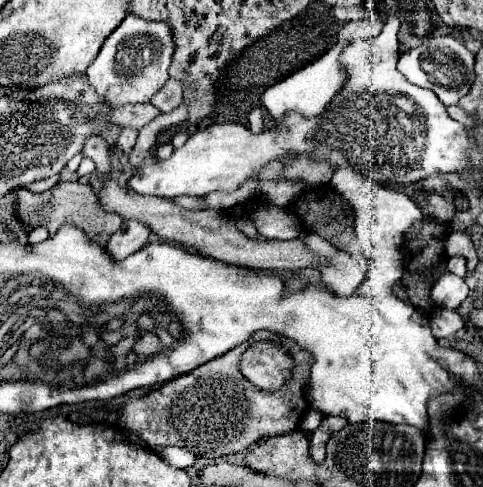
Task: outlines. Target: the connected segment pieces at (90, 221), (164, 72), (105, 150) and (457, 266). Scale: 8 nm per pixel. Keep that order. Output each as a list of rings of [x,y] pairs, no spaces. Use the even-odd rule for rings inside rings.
[[[60,182],[56,184],[54,188],[46,190],[46,192],[40,192],[40,194],[34,194],[34,192],[28,192],[24,188],[20,190],[14,190],[16,194],[16,208],[18,208],[18,218],[36,228],[36,226],[44,226],[48,228],[50,236],[56,234],[56,230],[62,226],[62,224],[74,224],[78,228],[82,228],[90,238],[94,236],[100,236],[100,234],[114,234],[120,230],[122,226],[122,218],[114,212],[106,212],[92,186],[90,184],[80,184],[80,182]]]
[[[128,14],[120,26],[104,40],[98,56],[88,66],[86,76],[90,86],[104,96],[110,108],[118,104],[148,102],[168,80],[168,66],[172,58],[172,32],[164,22],[148,22]]]
[[[90,136],[84,144],[84,154],[94,160],[96,174],[100,178],[110,176],[110,168],[112,168],[110,166],[110,146],[106,144],[106,140],[102,136]]]
[[[452,256],[448,258],[448,270],[460,278],[466,276],[466,258],[464,256]]]

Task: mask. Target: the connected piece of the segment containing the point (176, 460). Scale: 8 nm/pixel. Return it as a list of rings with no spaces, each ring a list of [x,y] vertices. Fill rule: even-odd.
[[[168,446],[168,448],[156,448],[156,452],[160,456],[164,456],[164,460],[168,460],[172,466],[176,468],[192,468],[196,466],[196,462],[200,460],[196,454],[188,452],[186,448],[176,448],[176,446]]]

